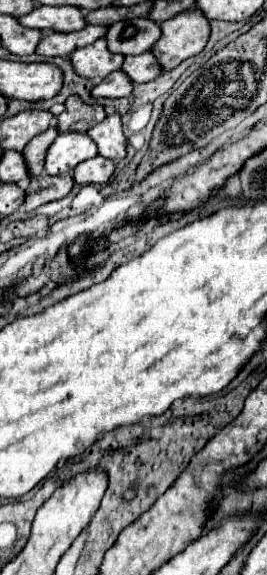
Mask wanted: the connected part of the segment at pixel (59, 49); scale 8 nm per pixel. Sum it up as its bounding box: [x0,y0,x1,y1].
[36,26,106,56]

